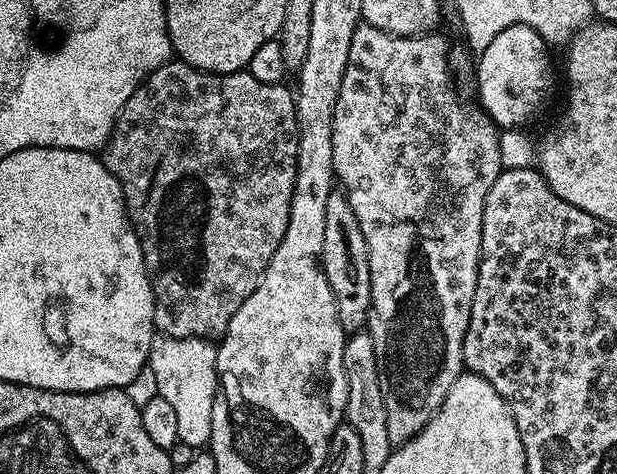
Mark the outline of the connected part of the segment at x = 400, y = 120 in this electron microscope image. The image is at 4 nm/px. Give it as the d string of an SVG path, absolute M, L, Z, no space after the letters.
M360 21L359 27L353 32L353 44L349 44L349 64L345 68L341 92L335 105L333 168L342 193L347 195L353 212L357 212L357 224L361 224L361 232L365 232L365 244L369 248L371 314L367 318L365 330L373 340L377 356L381 396L385 400L385 424L389 428L389 440L392 444L408 442L422 432L441 408L445 396L449 396L449 388L453 388L453 384L465 370L463 341L469 328L473 292L477 292L483 201L485 196L489 196L489 188L493 188L493 180L497 180L499 173L505 169L501 164L500 127L482 109L474 109L466 110L455 95L455 86L451 83L451 66L447 63L447 42L439 32L428 32L410 38L390 34L388 30L373 28L367 22Z

